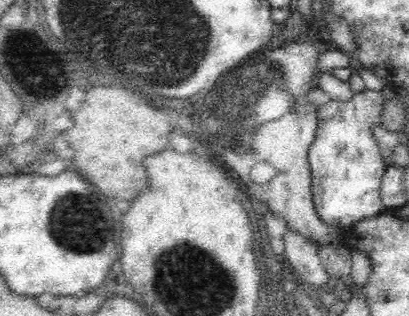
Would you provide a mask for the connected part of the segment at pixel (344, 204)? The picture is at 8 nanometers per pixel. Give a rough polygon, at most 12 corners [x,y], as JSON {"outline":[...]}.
{"outline":[[379,91],[317,107],[314,206],[349,231],[386,212]]}

